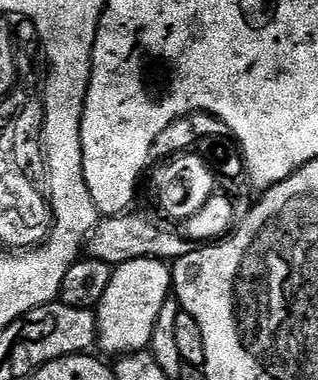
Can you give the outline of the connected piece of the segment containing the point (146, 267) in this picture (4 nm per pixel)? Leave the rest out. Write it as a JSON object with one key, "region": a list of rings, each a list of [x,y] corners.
{"region":[[[140,258],[117,265],[112,282],[108,282],[108,290],[104,290],[104,298],[96,309],[97,347],[111,352],[114,358],[149,349],[152,330],[156,326],[156,314],[160,314],[164,302],[171,296],[172,268],[167,261]]]}

